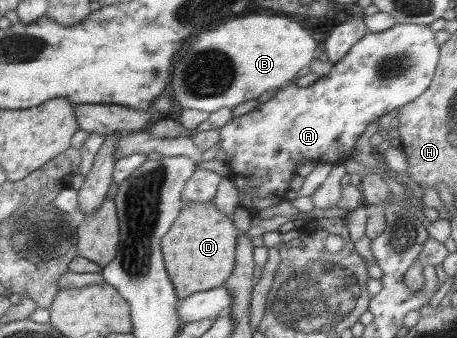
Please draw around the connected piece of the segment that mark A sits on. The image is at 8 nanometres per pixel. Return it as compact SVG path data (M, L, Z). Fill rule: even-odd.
M397 23L383 32L367 31L345 56L333 63L327 74L311 85L285 84L273 97L259 103L247 114L231 117L220 128L219 143L225 152L224 163L230 168L227 178L237 189L239 206L257 217L261 210L290 198L289 183L296 174L295 167L305 158L332 166L349 159L355 150L356 138L363 134L370 122L411 102L429 86L440 51L440 45L433 41L433 33L425 25Z

